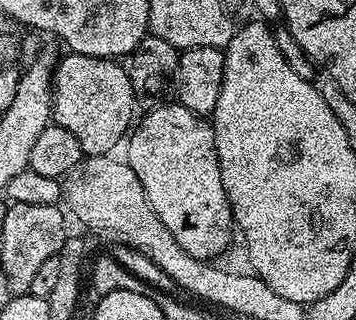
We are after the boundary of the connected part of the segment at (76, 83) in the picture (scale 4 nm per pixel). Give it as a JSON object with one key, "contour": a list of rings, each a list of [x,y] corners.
{"contour":[[[71,52],[56,63],[53,87],[54,123],[69,130],[81,142],[84,156],[106,156],[114,153],[119,143],[119,147],[124,143],[133,124],[131,115],[135,112],[137,97],[126,67],[118,59]]]}

